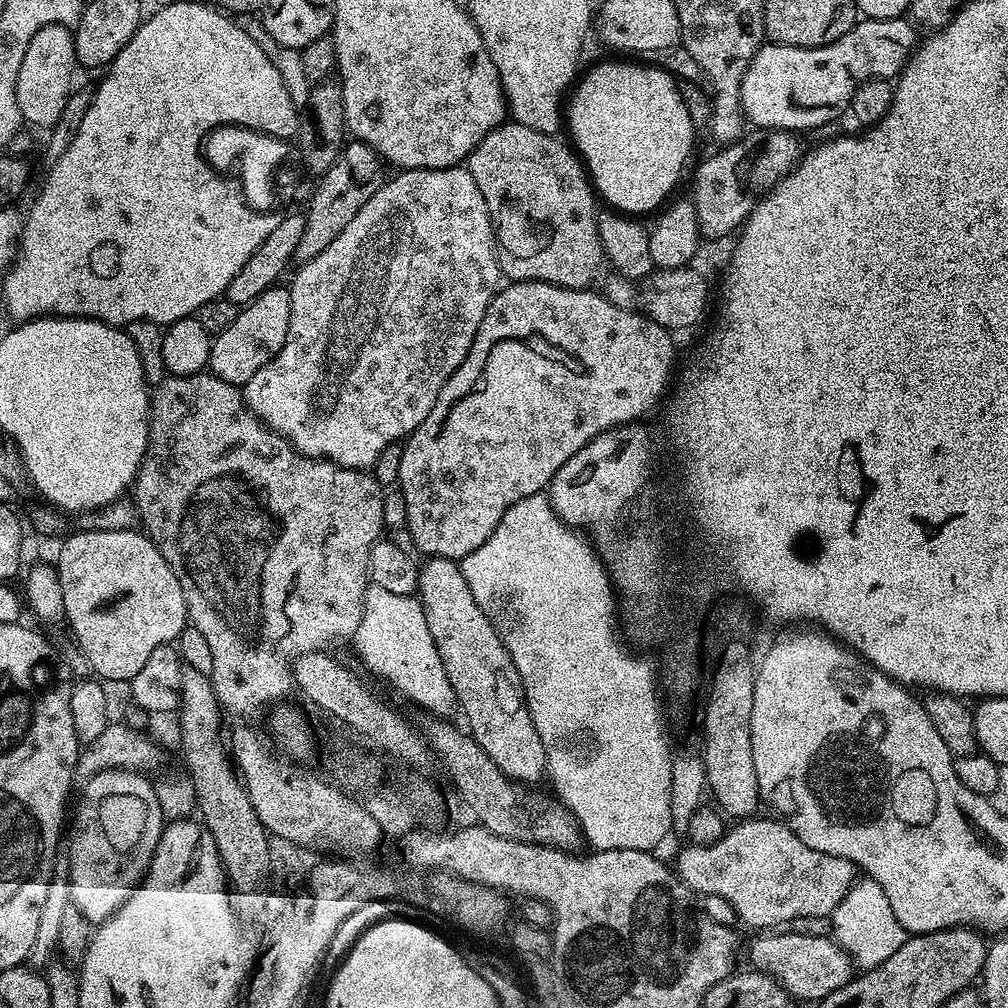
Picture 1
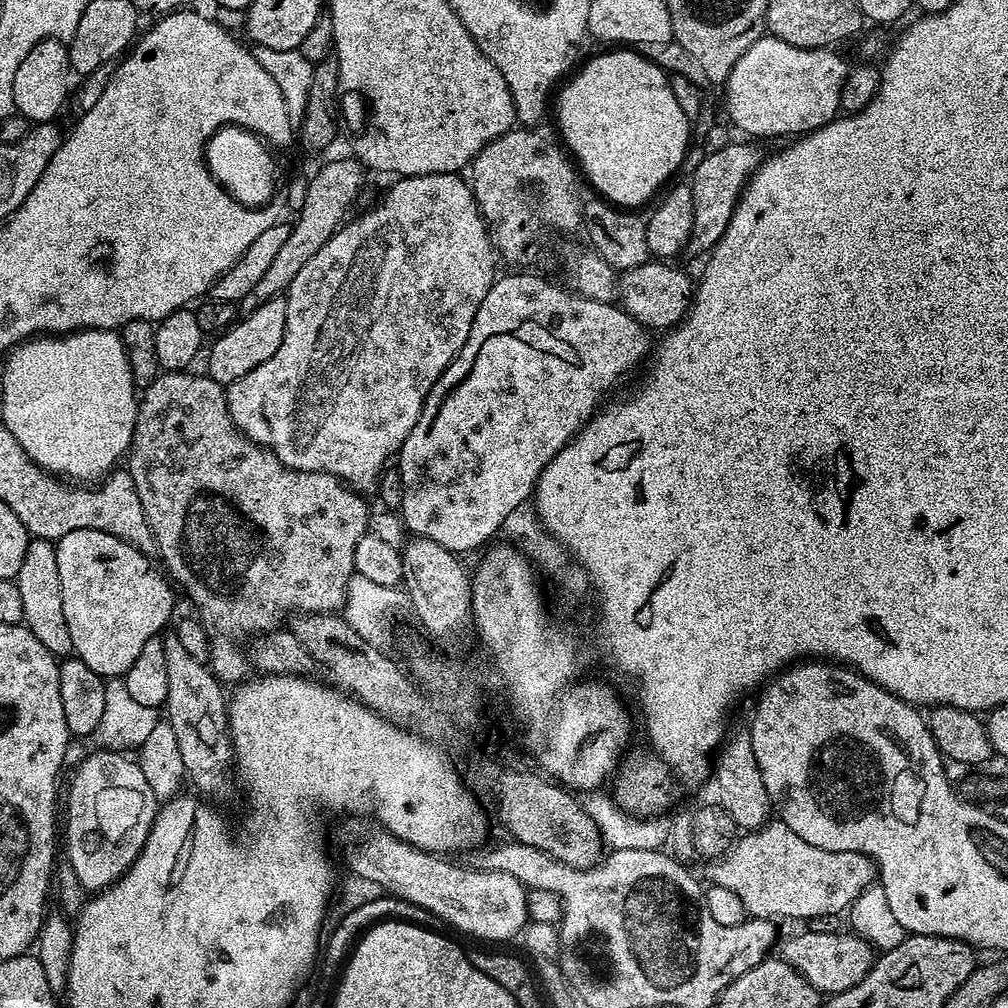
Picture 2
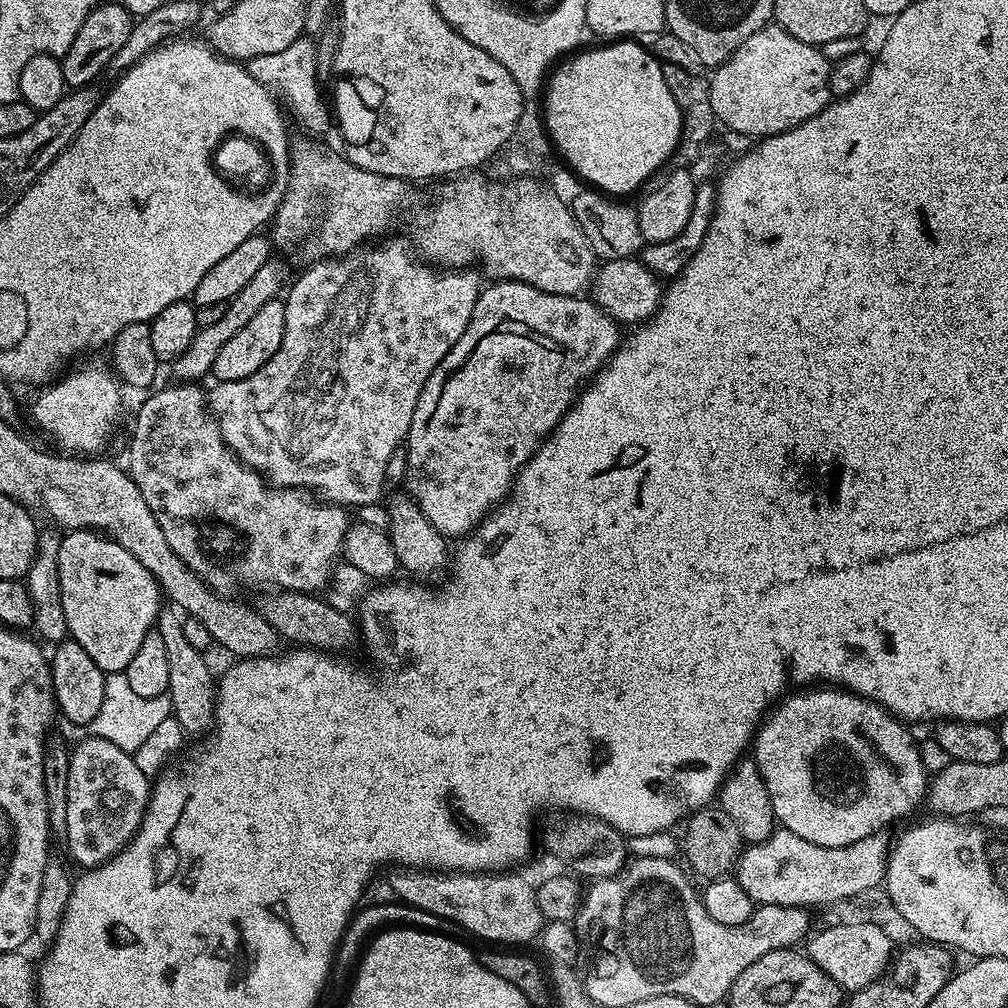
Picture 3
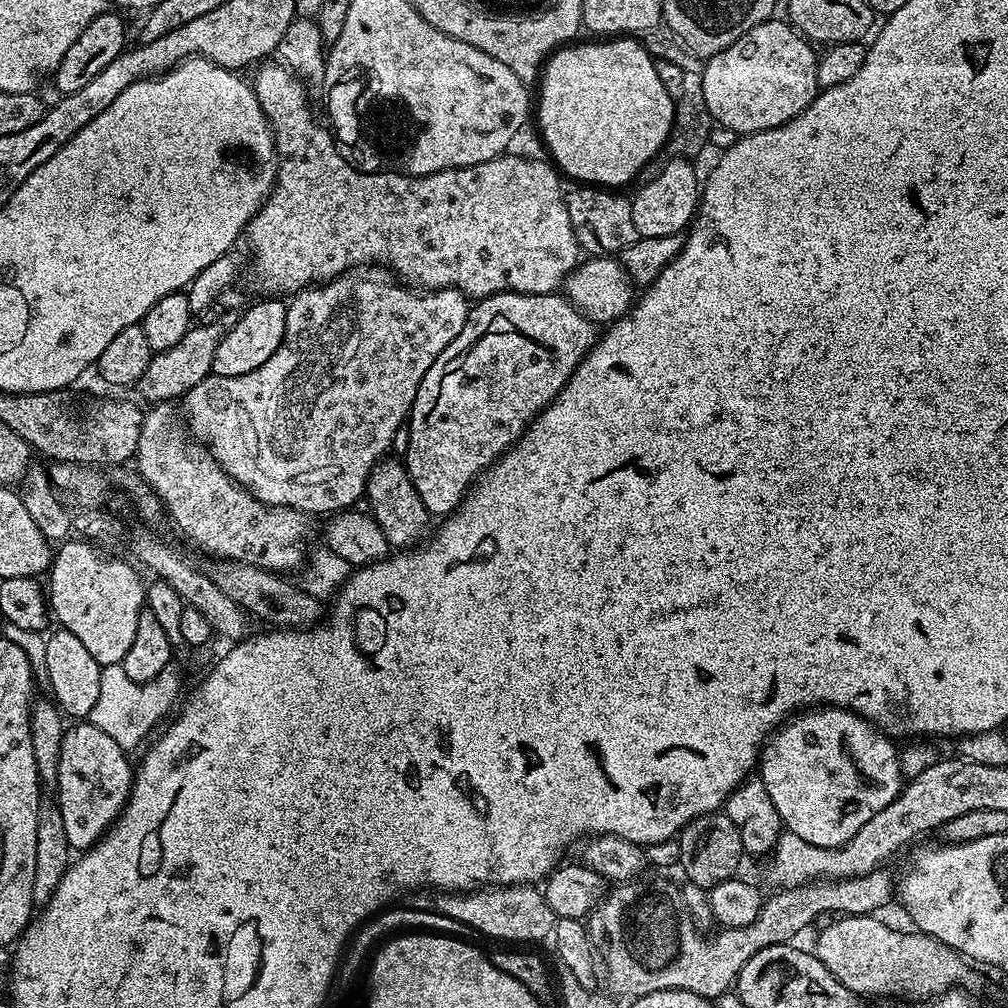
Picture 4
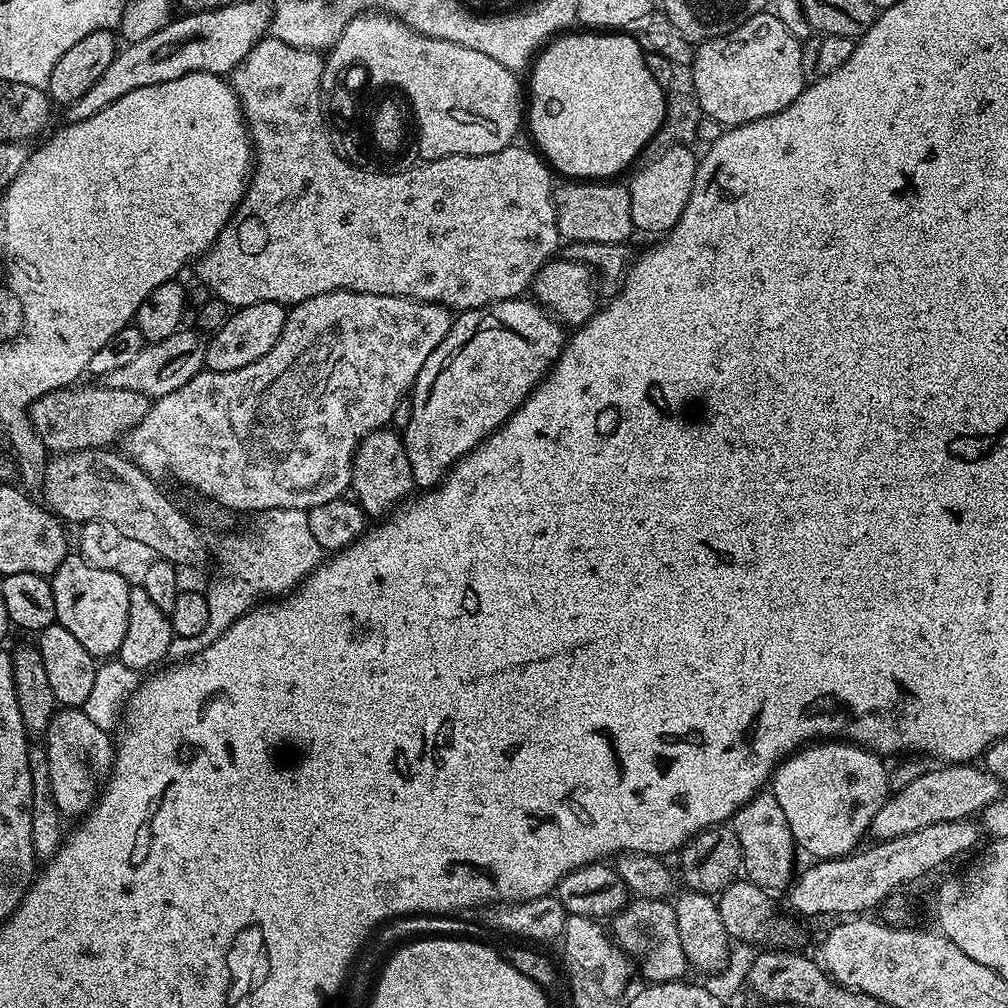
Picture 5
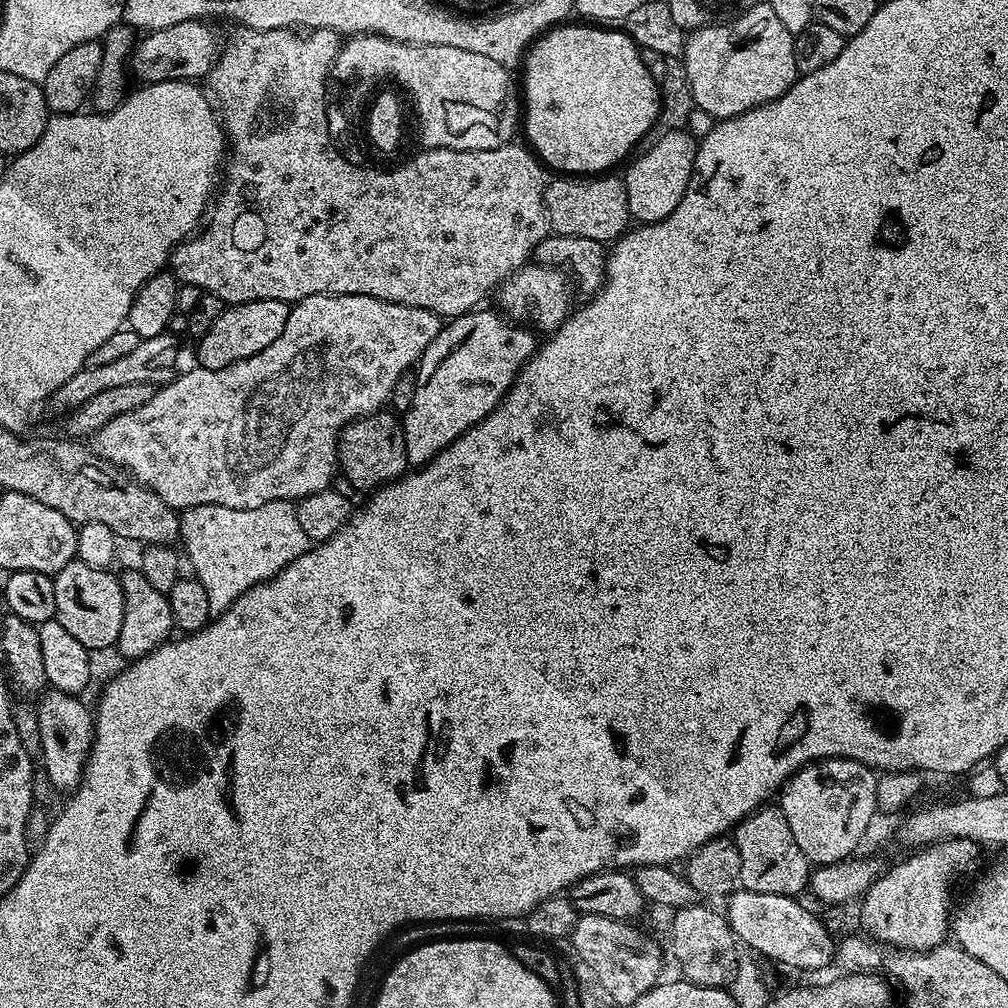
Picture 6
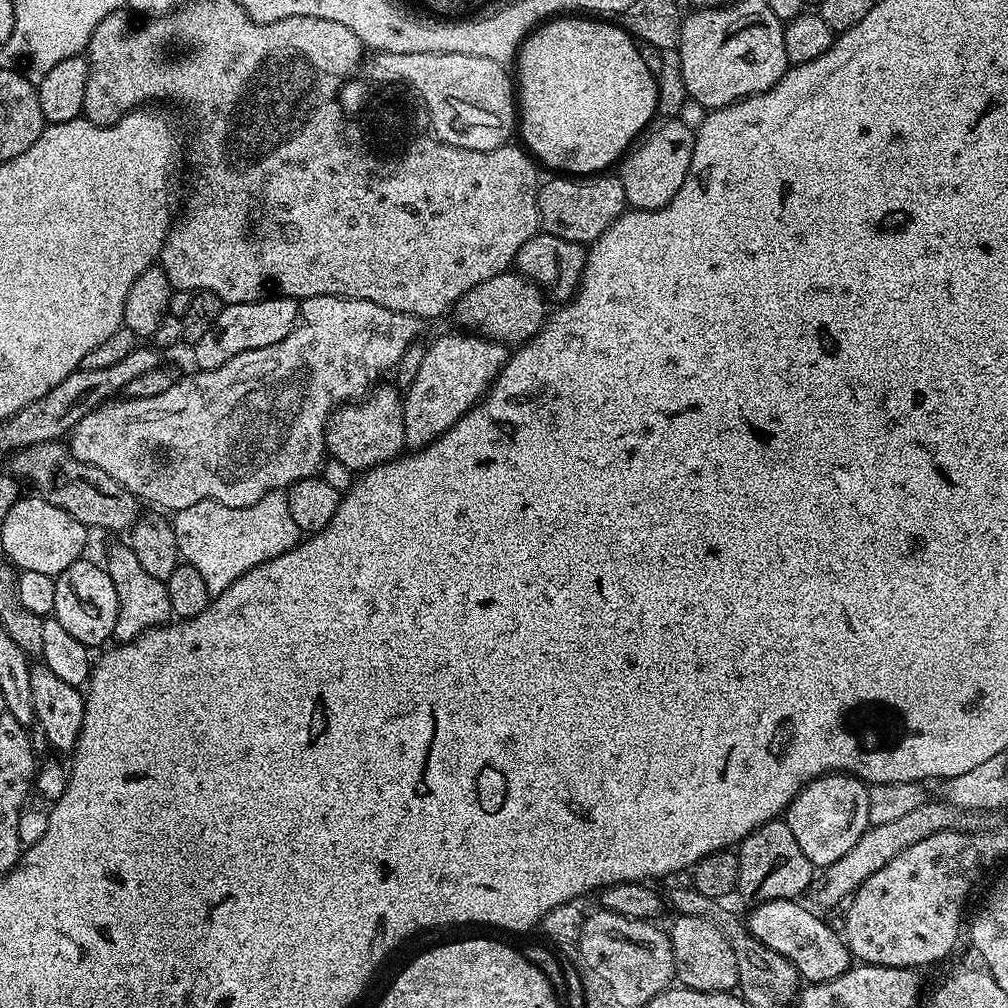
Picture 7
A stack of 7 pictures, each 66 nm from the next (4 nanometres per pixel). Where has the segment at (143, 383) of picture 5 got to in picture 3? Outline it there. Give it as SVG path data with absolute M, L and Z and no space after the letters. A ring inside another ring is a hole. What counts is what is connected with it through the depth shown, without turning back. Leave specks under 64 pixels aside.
M269 258L266 266L261 266L255 272L254 278L250 278L250 282L246 282L246 286L242 286L242 290L238 290L235 298L228 301L226 314L222 314L222 318L218 318L218 322L213 322L211 326L200 328L196 333L194 342L190 342L190 346L186 346L186 352L177 360L171 361L170 368L176 375L173 377L177 381L203 381L203 376L207 377L211 373L214 358L218 358L222 346L226 346L226 342L230 342L230 338L234 338L234 334L238 334L238 330L242 330L242 326L246 326L246 322L250 322L250 318L254 318L254 314L258 314L258 310L262 310L262 306L266 306L266 302L277 299L285 291L290 280L288 264L284 260L276 259Z

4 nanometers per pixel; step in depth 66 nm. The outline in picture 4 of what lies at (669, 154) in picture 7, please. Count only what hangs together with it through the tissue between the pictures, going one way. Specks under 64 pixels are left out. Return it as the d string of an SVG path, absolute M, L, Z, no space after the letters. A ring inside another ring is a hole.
M668 160L665 165L665 168L653 180L646 181L637 190L636 196L631 197L637 237L646 240L681 235L693 223L696 210L702 204L702 180L696 177L697 165L690 160Z

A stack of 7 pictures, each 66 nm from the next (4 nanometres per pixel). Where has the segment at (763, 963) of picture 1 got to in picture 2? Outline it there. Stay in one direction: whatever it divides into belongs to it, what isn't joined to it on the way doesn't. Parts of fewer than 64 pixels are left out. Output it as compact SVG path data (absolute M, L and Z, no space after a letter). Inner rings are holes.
M805 930L778 948L779 959L784 960L810 982L821 994L845 992L854 987L874 963L874 949L867 940L848 930L833 930L831 932L814 932Z

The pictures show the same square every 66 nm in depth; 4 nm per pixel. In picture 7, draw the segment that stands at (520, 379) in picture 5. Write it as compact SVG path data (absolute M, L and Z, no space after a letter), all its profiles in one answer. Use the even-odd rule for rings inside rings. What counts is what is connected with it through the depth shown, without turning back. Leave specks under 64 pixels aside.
M479 334L460 335L464 336L440 336L428 344L426 358L422 358L422 367L414 378L414 386L403 393L404 442L409 449L425 448L427 444L433 444L443 432L450 430L454 422L464 417L488 393L496 377L503 373L504 363L510 359L509 349L498 340L489 340Z

